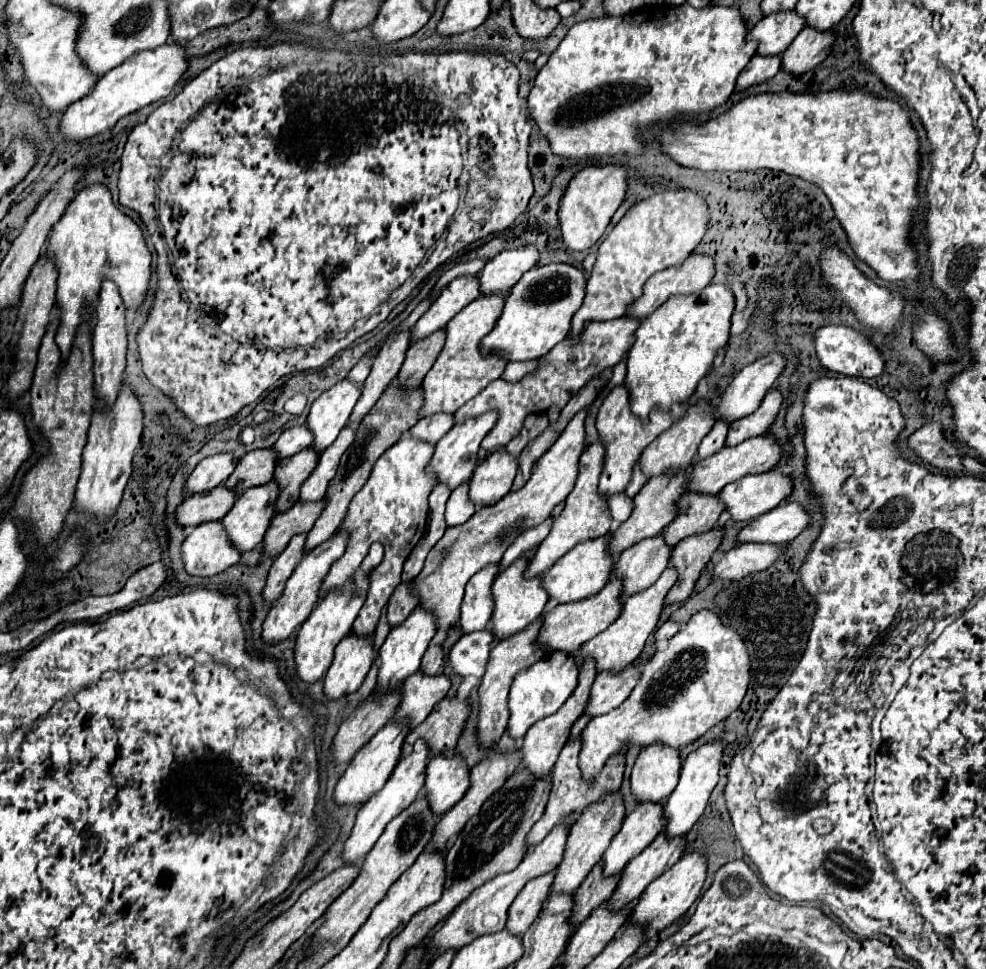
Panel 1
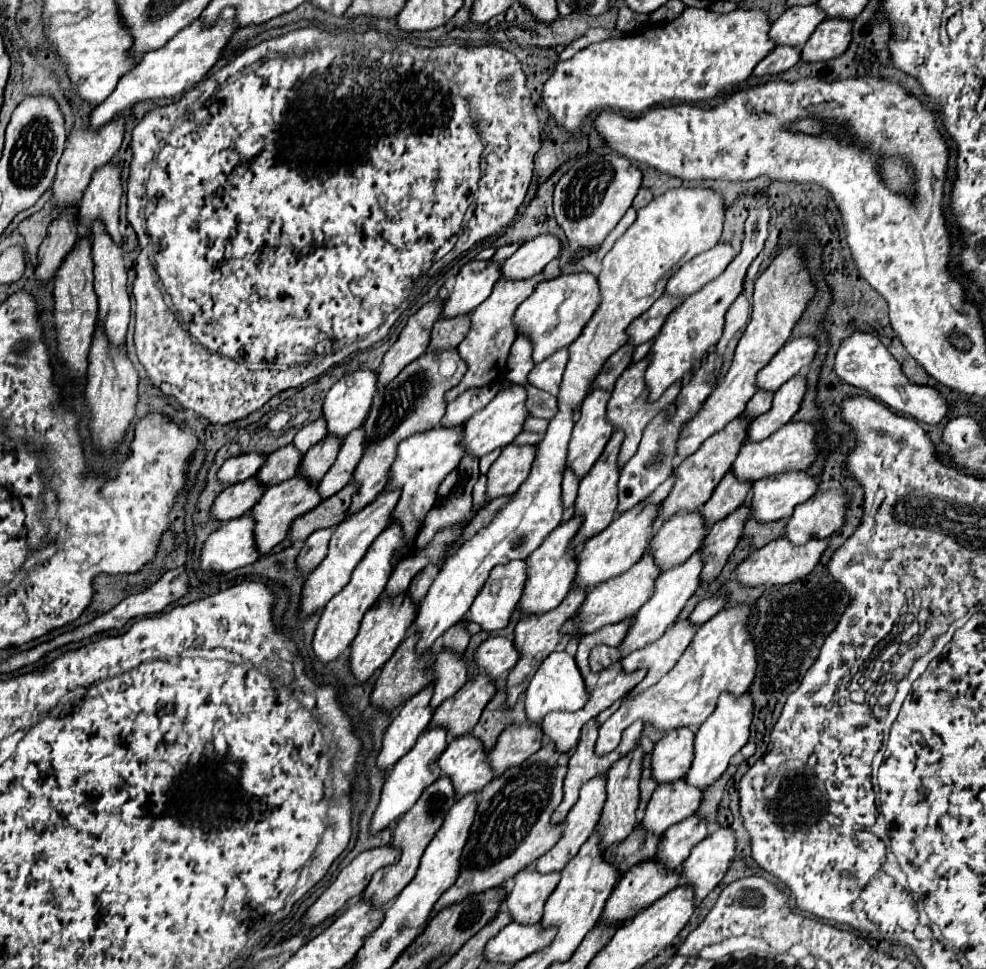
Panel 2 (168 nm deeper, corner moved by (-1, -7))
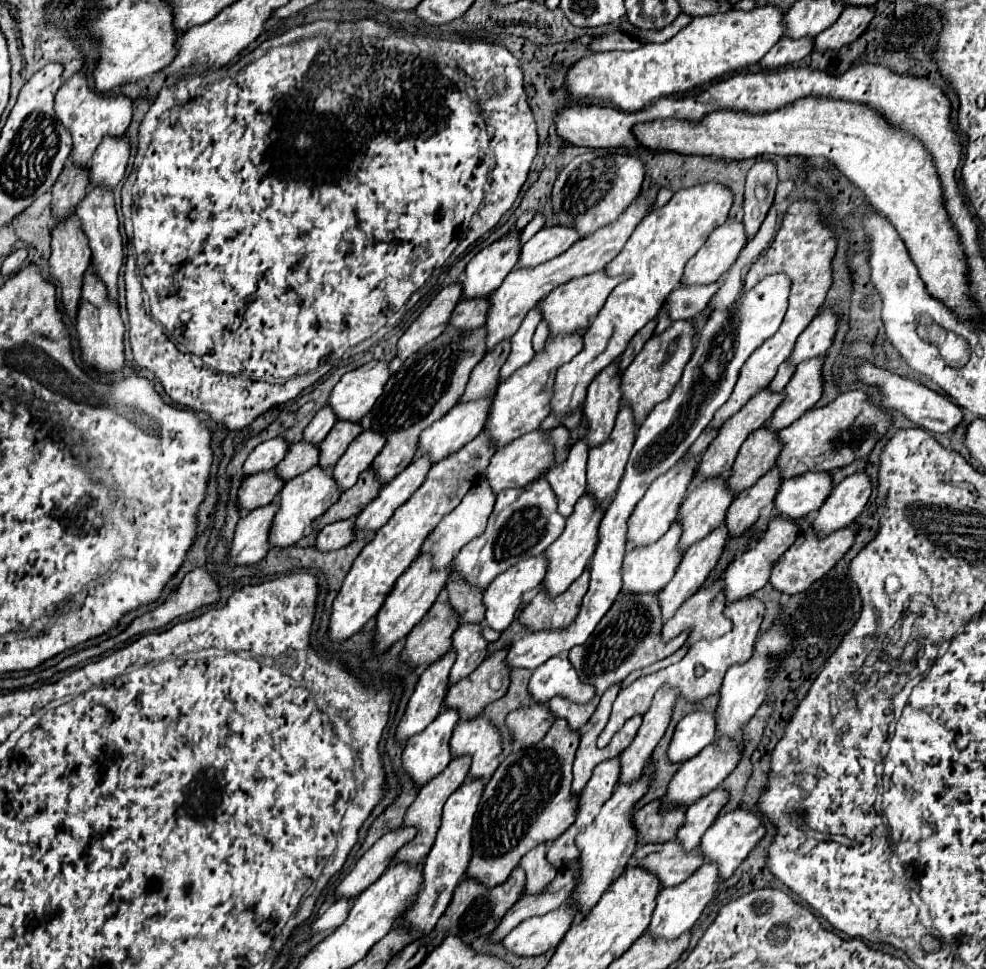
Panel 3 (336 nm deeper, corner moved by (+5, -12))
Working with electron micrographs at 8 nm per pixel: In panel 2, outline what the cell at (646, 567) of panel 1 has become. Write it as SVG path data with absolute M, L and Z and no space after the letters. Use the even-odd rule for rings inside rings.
M699 511L677 513L659 527L645 553L653 555L657 569L663 573L685 563L701 547L705 533Z

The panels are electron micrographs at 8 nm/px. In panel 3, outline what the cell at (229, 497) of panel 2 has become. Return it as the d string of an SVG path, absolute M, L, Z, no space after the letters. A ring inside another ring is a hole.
M275 470L251 474L243 480L239 488L237 506L241 510L255 510L259 506L267 506L279 496L279 490L283 490L283 486L285 482L277 476Z

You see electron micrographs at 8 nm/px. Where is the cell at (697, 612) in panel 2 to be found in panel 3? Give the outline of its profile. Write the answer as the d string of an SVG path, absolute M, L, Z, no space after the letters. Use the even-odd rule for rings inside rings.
M773 516L769 520L769 528L767 534L763 536L763 540L759 544L755 544L751 550L747 550L741 558L733 560L727 566L727 574L725 574L725 596L729 602L745 598L753 592L757 592L759 588L763 588L769 582L769 572L773 568L773 564L785 554L785 550L795 542L799 534L799 526L793 520L787 520L783 516Z

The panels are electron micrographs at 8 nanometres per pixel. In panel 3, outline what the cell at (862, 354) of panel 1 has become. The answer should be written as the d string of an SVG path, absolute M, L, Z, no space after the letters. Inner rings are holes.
M861 360L861 364L859 364L859 374L861 374L863 382L879 384L877 388L879 388L879 394L881 394L883 408L903 412L915 426L919 426L919 428L923 428L927 432L941 432L941 434L951 432L963 420L963 412L961 412L961 408L957 404L953 404L947 396L941 396L941 394L929 390L923 384L917 384L913 380L895 376L895 374L891 374L887 370L881 370L881 368L873 366L871 362L865 362L865 360Z

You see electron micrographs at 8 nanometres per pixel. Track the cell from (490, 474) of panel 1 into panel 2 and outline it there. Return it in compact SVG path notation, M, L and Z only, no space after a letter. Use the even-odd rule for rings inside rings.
M507 445L487 473L487 497L511 495L527 479L535 457L533 445Z

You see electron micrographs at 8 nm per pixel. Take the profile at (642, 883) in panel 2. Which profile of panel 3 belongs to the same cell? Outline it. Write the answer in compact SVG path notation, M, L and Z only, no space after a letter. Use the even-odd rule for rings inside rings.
M677 838L661 844L647 844L635 854L639 866L653 872L661 886L677 886L685 882L705 860L699 850L683 850Z

